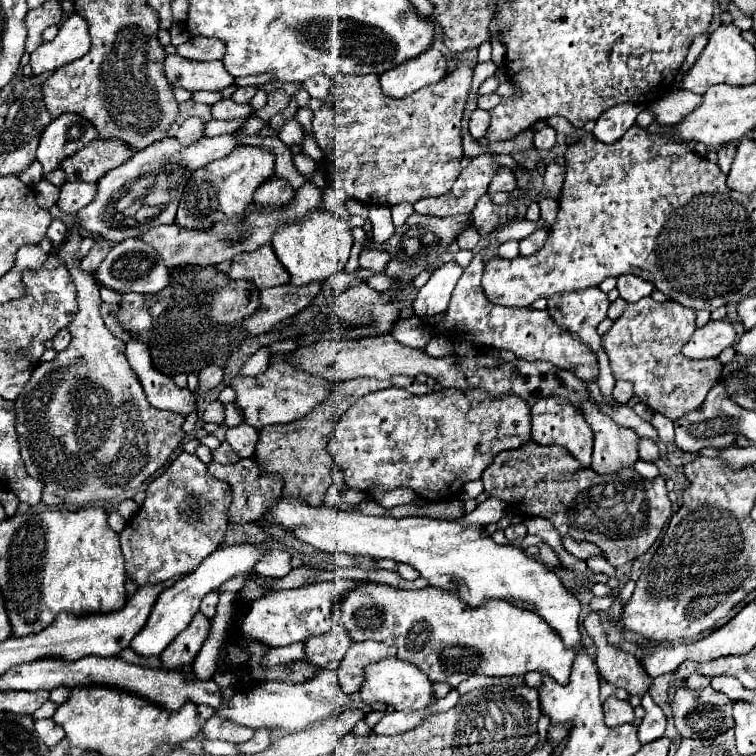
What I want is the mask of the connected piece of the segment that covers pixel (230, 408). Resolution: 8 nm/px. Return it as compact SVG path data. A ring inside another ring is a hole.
M223 403L225 407L225 425L227 427L235 427L243 423L243 415L239 413L239 407L235 403Z

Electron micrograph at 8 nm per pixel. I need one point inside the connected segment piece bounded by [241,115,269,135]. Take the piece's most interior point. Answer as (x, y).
(253, 124)

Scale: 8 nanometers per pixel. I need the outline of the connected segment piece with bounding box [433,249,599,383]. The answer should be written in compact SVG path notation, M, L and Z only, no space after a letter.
M481 249L465 267L453 291L447 311L433 319L433 331L453 343L465 341L473 347L493 347L493 349L513 351L517 359L525 359L525 361L547 361L559 369L571 371L583 383L597 383L599 377L597 355L577 335L569 333L567 329L561 329L547 311L537 311L531 307L525 309L497 307L487 301L481 289L483 251L485 249Z

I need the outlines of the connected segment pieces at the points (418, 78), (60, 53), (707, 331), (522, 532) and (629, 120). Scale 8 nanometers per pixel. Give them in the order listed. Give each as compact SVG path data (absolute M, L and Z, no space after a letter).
M427 49L421 55L385 71L381 75L381 89L389 97L407 97L421 87L437 83L447 73L445 57L435 51Z
M73 13L59 25L59 33L53 41L41 43L31 53L31 67L35 75L51 73L89 51L89 25L81 13Z
M709 321L695 329L691 339L683 345L683 355L689 359L717 357L725 347L735 343L735 337L737 333L729 321Z
M523 523L509 525L509 527L505 529L505 537L507 537L507 541L509 541L509 543L513 543L513 541L517 541L517 539L525 537L525 535L527 535L527 529L523 529Z
M629 103L613 105L595 121L593 135L603 143L615 143L619 137L623 137L623 133L629 127L635 125L635 117L641 111L643 111L641 105L629 105Z

